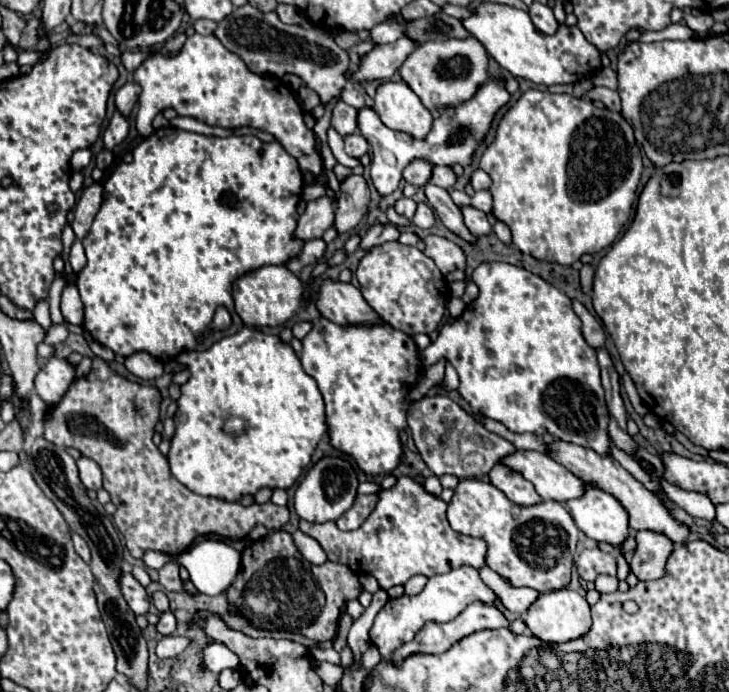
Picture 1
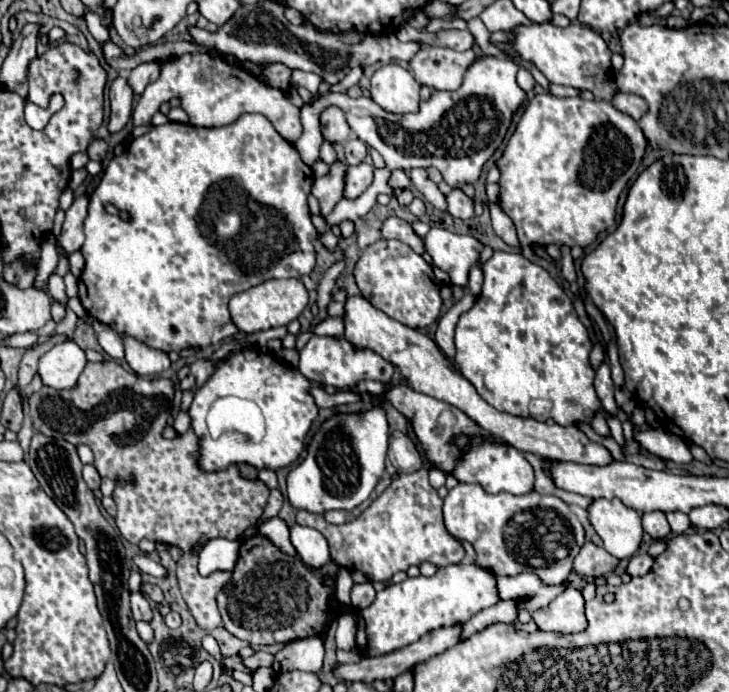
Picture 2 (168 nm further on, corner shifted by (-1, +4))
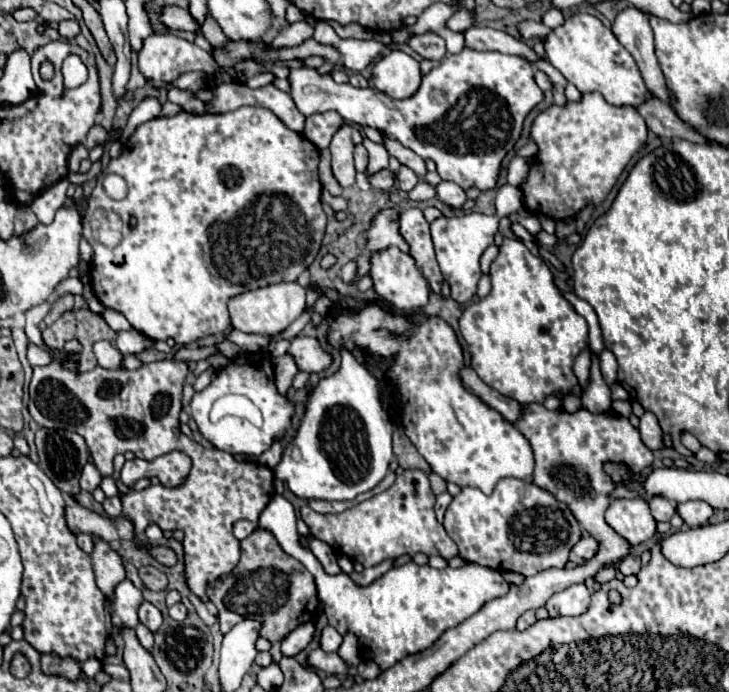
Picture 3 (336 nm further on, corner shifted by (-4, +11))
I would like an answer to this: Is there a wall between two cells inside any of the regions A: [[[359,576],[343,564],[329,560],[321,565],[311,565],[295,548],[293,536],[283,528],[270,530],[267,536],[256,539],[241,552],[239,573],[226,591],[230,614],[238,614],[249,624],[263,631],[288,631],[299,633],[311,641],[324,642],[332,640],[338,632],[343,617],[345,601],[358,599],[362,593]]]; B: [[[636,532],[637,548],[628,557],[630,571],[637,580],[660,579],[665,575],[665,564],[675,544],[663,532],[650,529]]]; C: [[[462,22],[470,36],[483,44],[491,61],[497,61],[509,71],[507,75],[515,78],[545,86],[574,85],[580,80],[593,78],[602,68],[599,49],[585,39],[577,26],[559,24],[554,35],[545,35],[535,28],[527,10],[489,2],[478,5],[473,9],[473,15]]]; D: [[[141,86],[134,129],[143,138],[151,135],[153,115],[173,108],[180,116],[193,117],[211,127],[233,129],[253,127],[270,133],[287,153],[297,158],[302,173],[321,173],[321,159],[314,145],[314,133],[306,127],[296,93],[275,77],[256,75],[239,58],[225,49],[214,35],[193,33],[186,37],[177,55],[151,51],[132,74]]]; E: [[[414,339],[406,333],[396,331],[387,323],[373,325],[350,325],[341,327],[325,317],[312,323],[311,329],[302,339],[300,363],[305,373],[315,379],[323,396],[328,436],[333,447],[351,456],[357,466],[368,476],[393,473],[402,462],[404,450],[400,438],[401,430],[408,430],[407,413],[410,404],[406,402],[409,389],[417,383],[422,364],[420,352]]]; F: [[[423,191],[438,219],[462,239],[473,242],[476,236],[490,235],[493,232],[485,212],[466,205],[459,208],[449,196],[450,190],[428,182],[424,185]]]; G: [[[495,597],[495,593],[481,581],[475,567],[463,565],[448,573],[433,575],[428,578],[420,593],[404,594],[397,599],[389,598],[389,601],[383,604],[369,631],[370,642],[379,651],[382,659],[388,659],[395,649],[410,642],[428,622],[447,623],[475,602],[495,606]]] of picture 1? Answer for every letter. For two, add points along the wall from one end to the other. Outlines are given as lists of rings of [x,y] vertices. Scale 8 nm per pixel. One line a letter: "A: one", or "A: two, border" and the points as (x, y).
A: one
B: one
C: one
D: one
E: one
F: two, border (460, 208), (459, 212), (462, 215), (464, 225), (475, 236)
G: one

